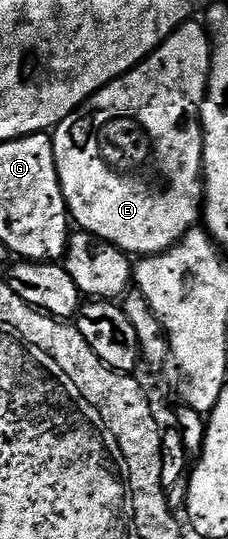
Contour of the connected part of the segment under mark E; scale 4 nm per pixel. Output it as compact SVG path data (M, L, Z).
M193 19L179 25L144 61L66 115L51 134L71 220L77 221L83 232L93 233L129 255L164 253L202 221L204 129L200 126L200 104L211 68L211 42L209 30L198 22Z

